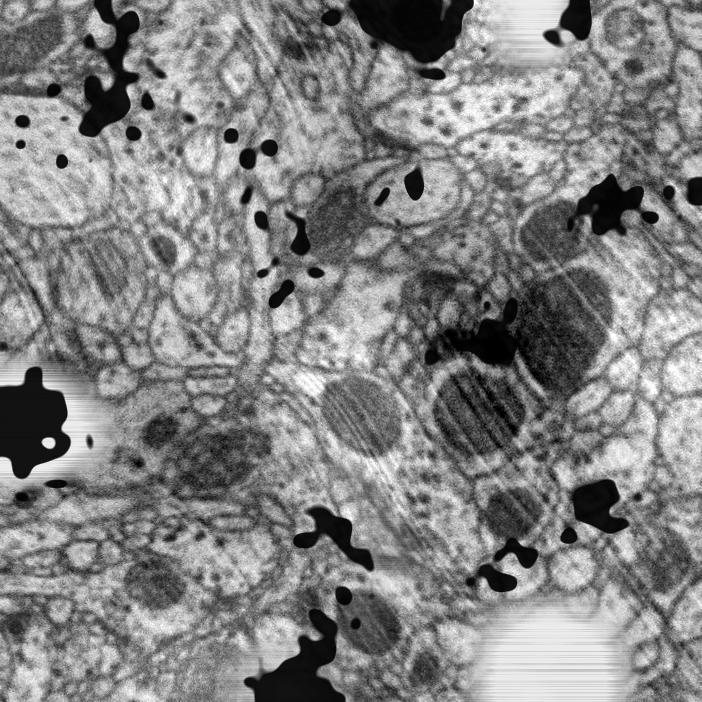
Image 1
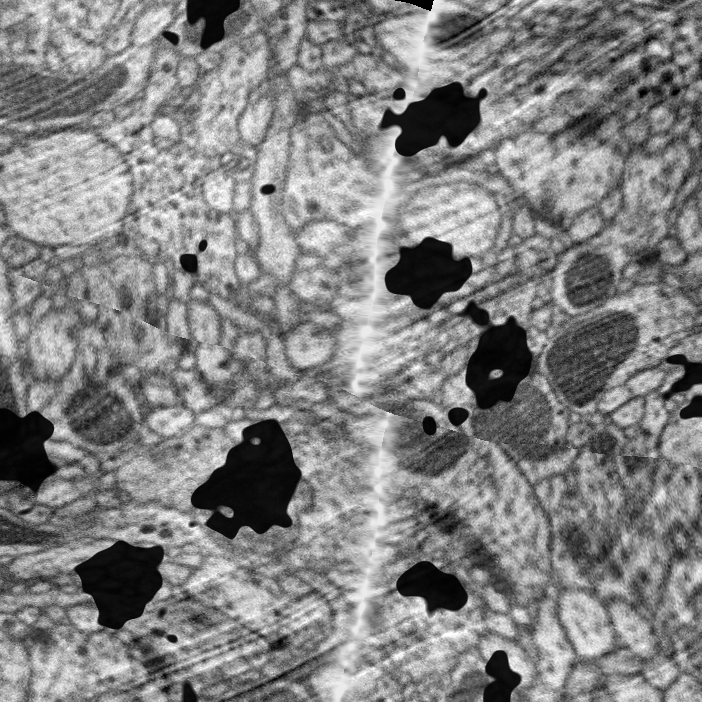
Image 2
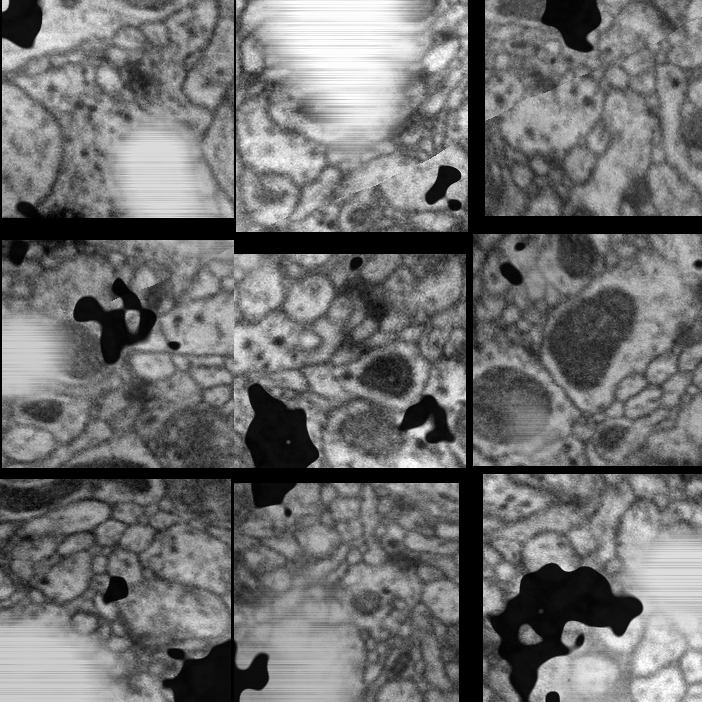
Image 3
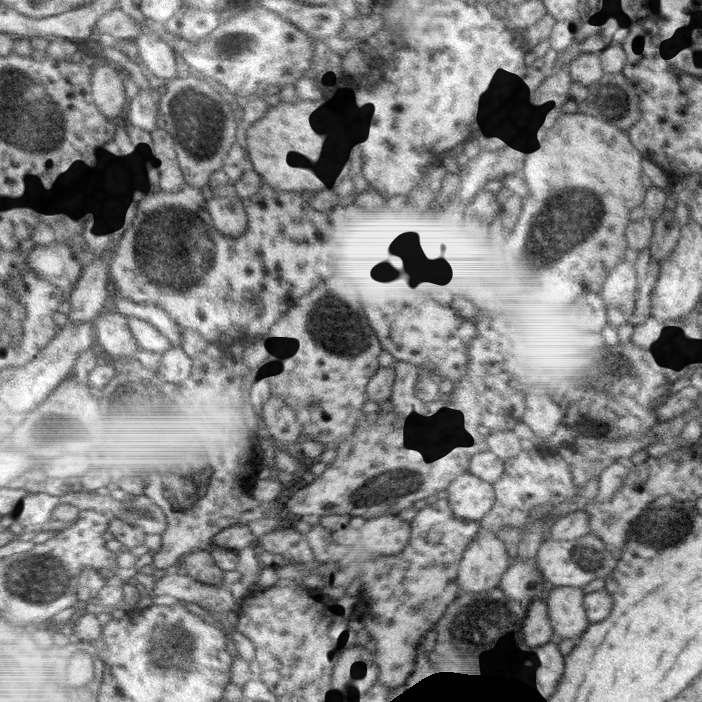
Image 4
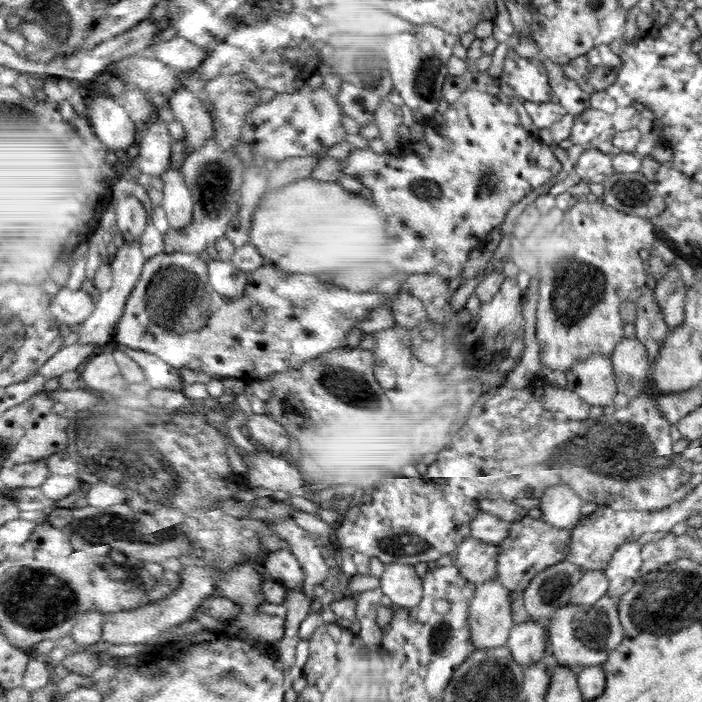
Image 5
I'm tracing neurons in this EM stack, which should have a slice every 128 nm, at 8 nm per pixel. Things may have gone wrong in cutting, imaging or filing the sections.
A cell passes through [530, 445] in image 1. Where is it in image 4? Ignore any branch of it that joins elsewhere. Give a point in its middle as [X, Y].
[416, 329]

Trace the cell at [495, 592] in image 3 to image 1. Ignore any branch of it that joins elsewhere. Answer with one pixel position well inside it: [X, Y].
[461, 642]

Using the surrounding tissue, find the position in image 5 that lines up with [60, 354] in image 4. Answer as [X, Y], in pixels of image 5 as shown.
[34, 381]

